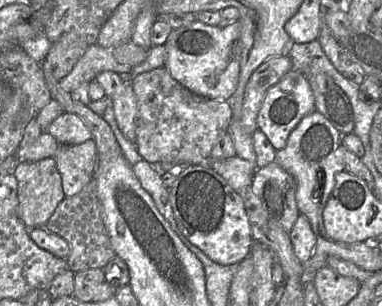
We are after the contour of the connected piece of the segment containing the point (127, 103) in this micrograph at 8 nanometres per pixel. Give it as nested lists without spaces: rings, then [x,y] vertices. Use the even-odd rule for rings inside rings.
[[[124,82],[120,90],[111,98],[116,121],[125,138],[136,141],[137,105],[130,82]]]

